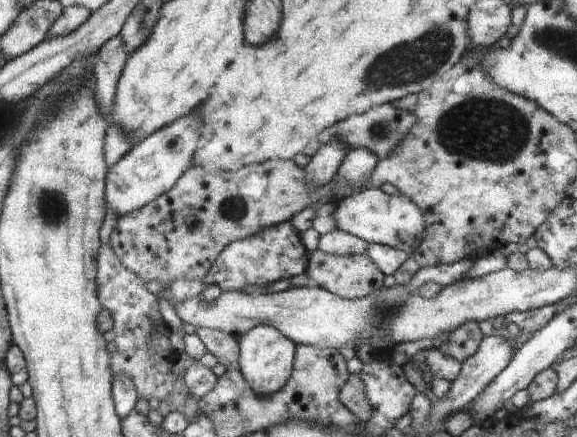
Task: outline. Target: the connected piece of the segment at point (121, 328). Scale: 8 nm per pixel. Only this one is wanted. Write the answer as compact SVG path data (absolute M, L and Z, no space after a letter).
M101 244L97 255L97 291L101 306L111 313L113 319L116 349L111 354L114 373L128 374L140 399L149 401L156 397L160 402L168 400L173 410L182 411L189 391L183 379L179 380L171 372L180 352L170 347L170 331L160 317L156 297L152 297L144 285L145 280L136 279L137 273L130 271L125 264L120 265L120 260L110 245Z

